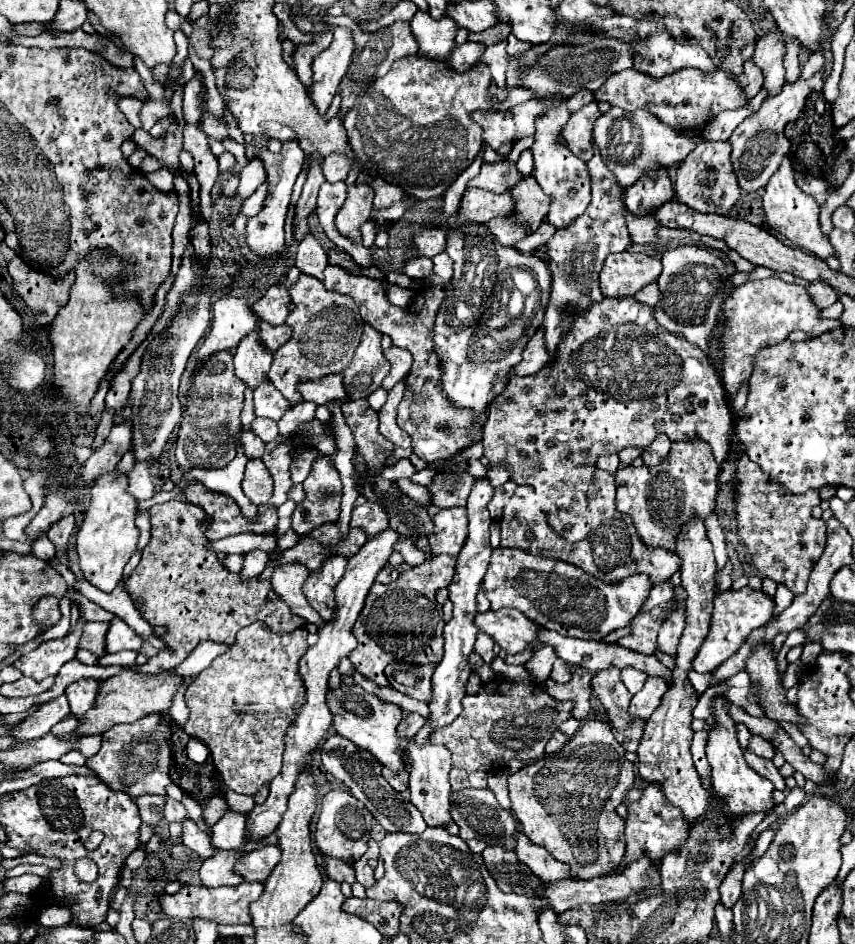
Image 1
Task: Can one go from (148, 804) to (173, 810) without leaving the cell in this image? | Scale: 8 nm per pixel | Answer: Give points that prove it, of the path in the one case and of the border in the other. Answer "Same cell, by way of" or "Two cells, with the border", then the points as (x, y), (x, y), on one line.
Two cells, with the border (163, 819), (164, 814), (162, 811), (162, 807), (165, 803), (165, 796)

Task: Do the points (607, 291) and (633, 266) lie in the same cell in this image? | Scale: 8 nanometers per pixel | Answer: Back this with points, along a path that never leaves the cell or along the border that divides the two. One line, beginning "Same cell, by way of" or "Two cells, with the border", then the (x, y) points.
Same cell, by way of (622, 279)

